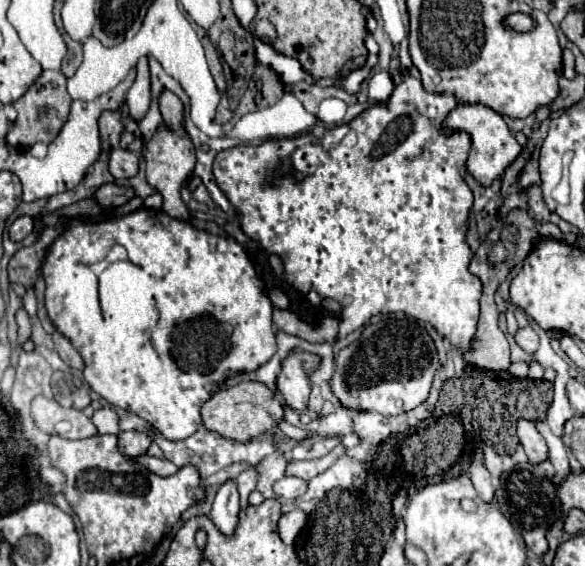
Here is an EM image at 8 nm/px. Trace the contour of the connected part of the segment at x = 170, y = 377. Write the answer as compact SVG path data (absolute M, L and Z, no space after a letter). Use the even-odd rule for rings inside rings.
M137 209L125 217L119 219L107 219L107 221L99 221L99 223L91 223L91 221L81 221L81 219L67 219L63 223L63 233L47 247L47 255L43 261L43 279L45 279L45 307L49 313L49 319L53 321L53 325L59 329L59 333L63 333L73 347L81 353L85 367L83 367L83 377L89 383L89 387L101 395L105 401L113 403L119 409L125 409L133 415L139 415L141 419L145 419L147 423L151 423L155 429L159 429L159 433L169 439L169 441L183 441L187 437L191 437L199 427L201 427L201 415L199 409L201 405L231 377L241 375L241 373L251 373L257 371L261 365L265 365L277 351L277 343L275 343L275 333L273 333L273 323L271 323L271 301L269 297L263 293L263 283L259 277L255 277L255 269L253 263L249 261L245 249L231 237L219 237L219 235L209 235L207 231L199 231L195 227L191 227L187 221L177 221L173 217L169 217L163 211L153 211L153 209ZM111 245L123 245L129 253L129 261L139 265L141 269L149 271L149 277L155 281L155 291L147 293L143 303L137 303L137 307L131 305L131 313L129 313L129 323L125 325L105 325L103 323L103 313L101 313L101 305L99 305L99 293L97 293L97 275L87 267L99 259L103 259L103 253L109 251Z

